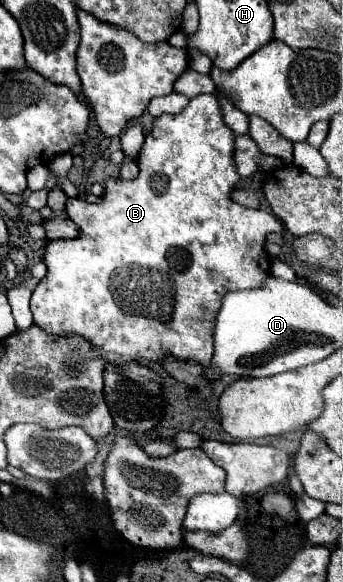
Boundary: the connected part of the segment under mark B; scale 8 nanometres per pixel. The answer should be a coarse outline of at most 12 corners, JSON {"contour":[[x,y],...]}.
{"contour":[[219,97],[157,117],[137,179],[67,198],[43,331],[109,363],[211,367],[211,315],[261,285],[275,215]]}

